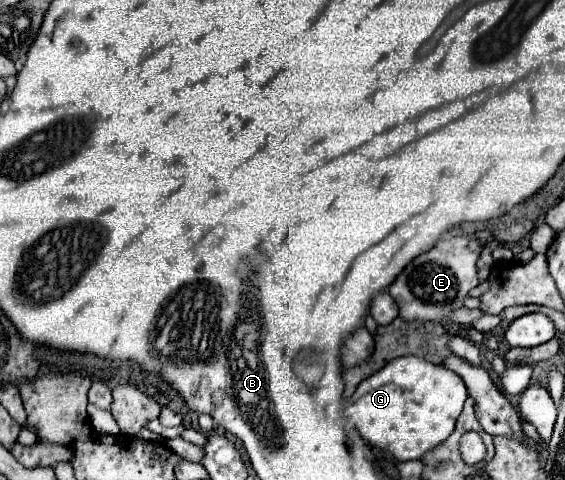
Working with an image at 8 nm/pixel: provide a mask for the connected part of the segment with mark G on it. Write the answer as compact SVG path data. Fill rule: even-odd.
M405 356L391 360L385 368L363 380L357 386L353 398L347 400L345 412L355 420L359 434L371 448L391 454L397 462L407 462L407 460L421 460L423 454L437 448L441 442L445 442L451 436L457 418L463 410L465 398L467 398L467 388L455 372L451 372L445 366L435 366L417 356Z

